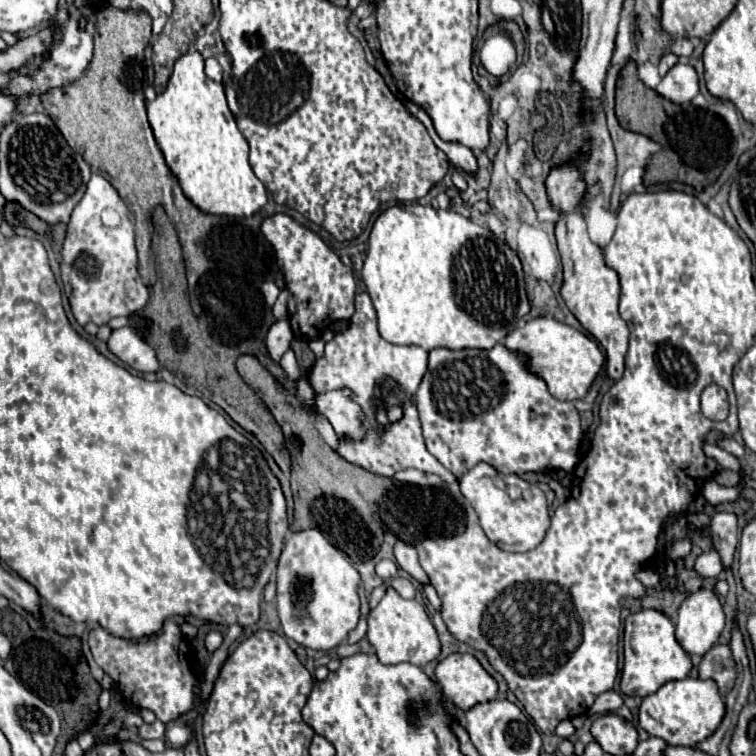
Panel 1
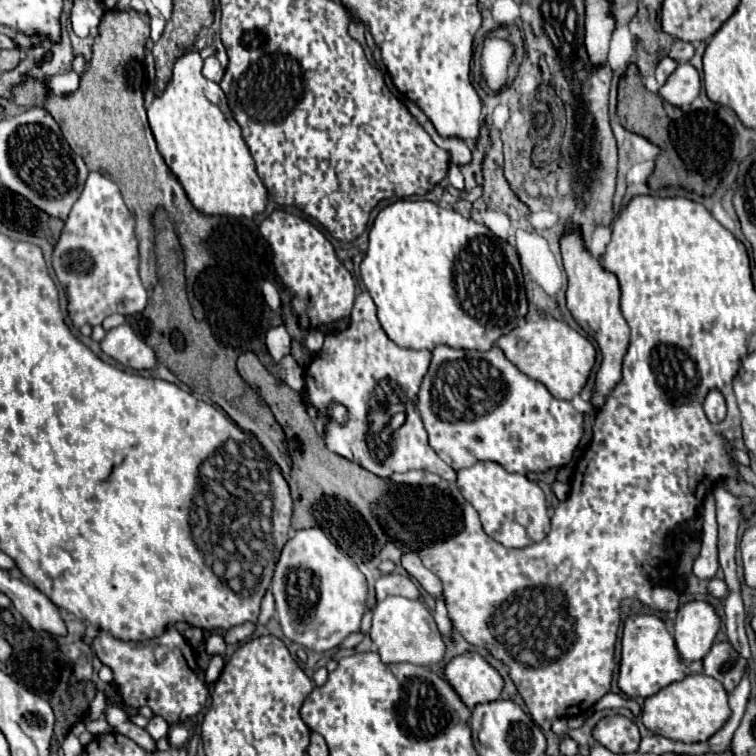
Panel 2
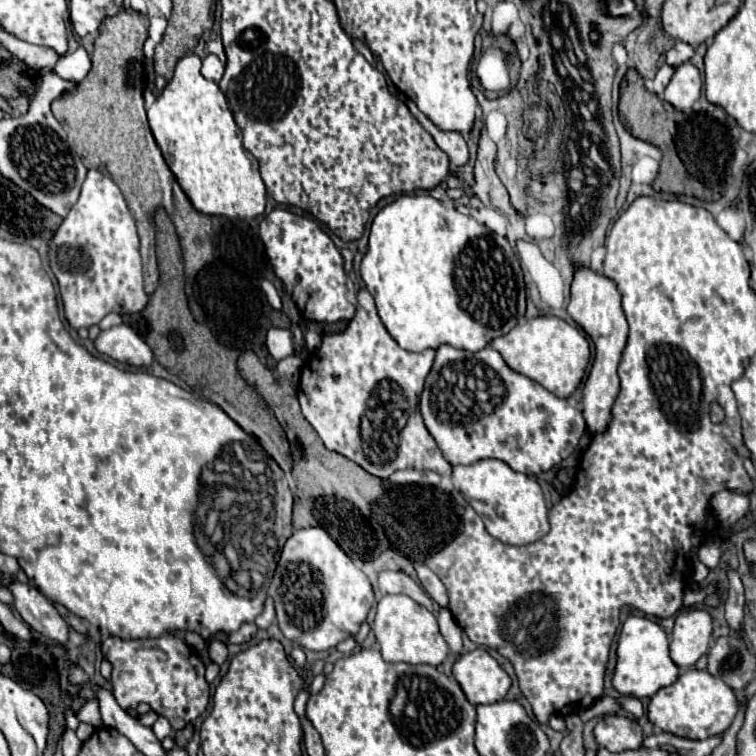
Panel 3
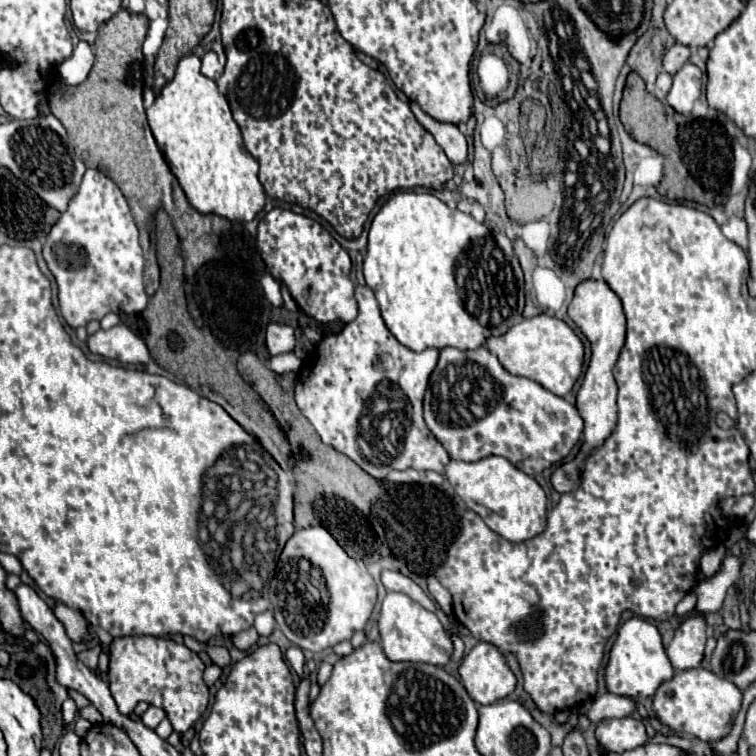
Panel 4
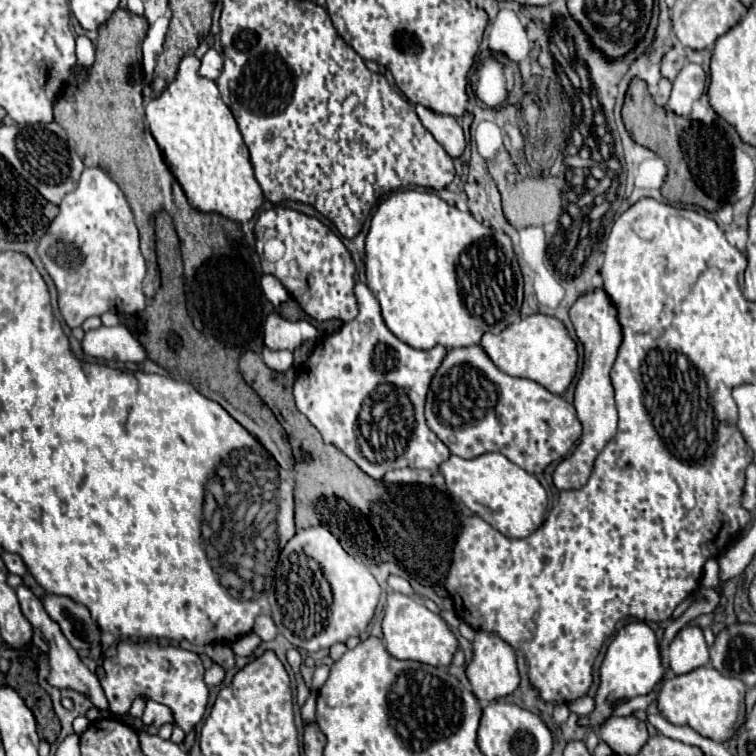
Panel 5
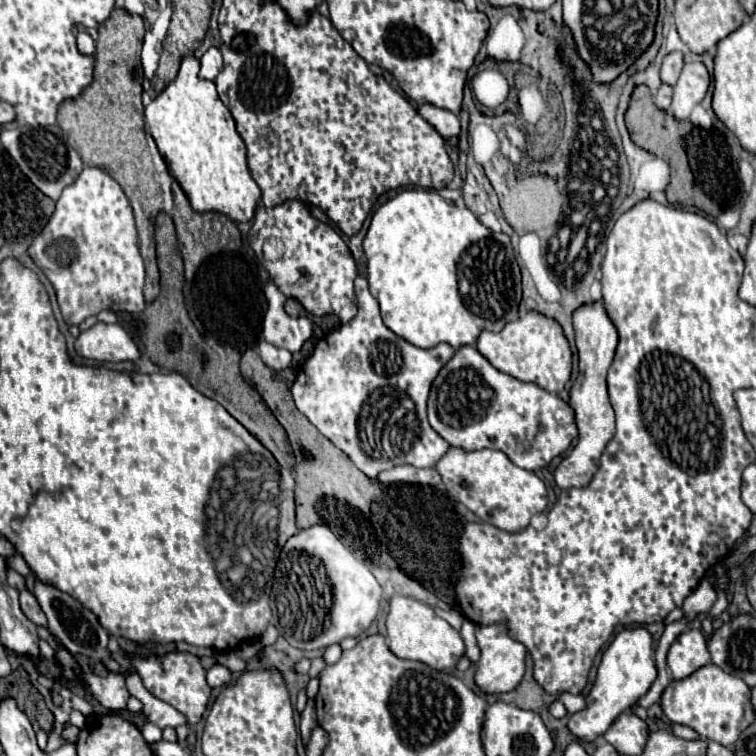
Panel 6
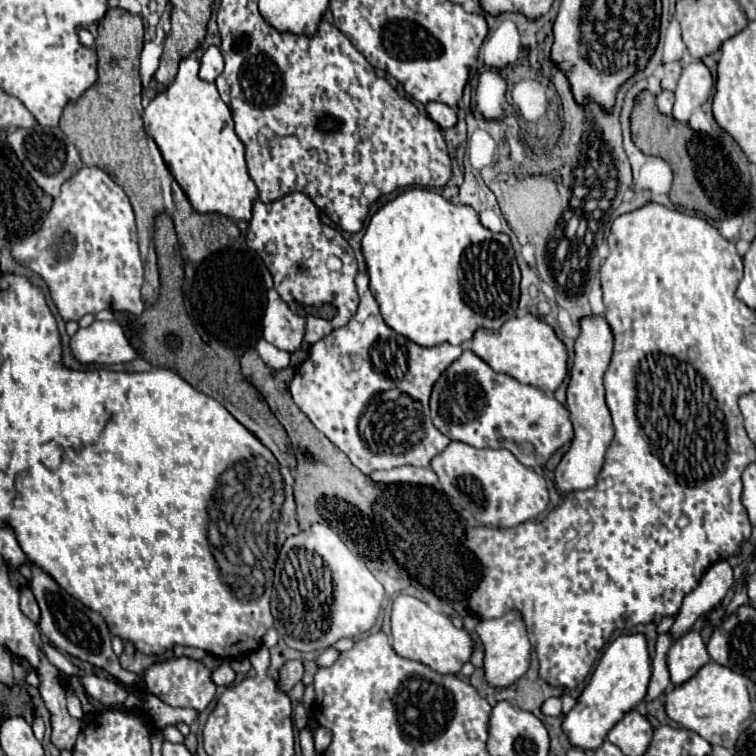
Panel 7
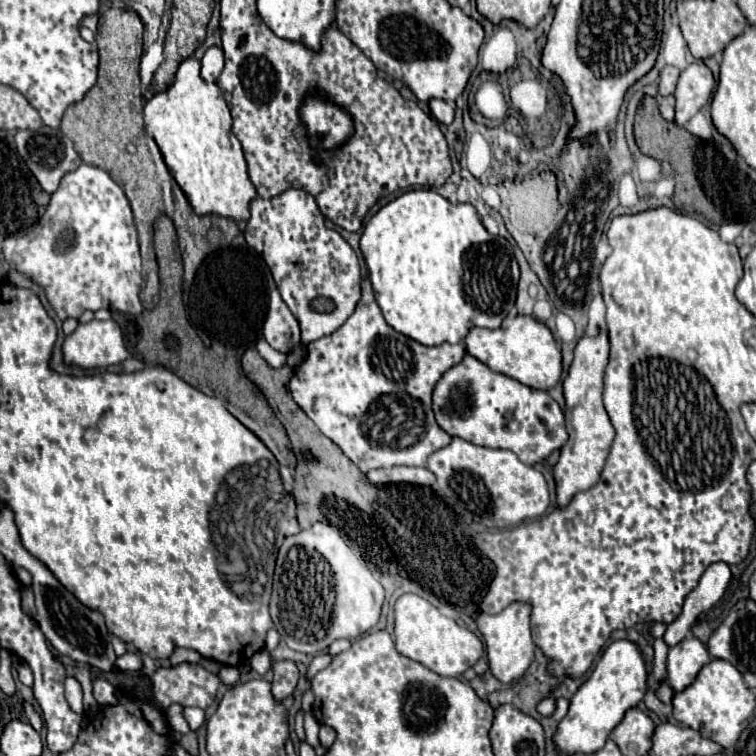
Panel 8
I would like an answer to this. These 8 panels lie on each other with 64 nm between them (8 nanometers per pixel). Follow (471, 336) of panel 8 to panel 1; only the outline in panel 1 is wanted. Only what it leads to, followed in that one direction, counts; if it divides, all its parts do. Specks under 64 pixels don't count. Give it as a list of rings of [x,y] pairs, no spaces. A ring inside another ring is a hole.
[[[534,318],[530,322],[526,322],[524,326],[516,328],[514,332],[510,332],[504,340],[506,348],[514,350],[514,352],[524,352],[530,360],[530,370],[540,374],[546,384],[548,390],[554,398],[558,400],[582,400],[590,386],[594,384],[596,376],[600,374],[600,370],[604,368],[604,354],[598,346],[596,340],[588,338],[586,334],[570,328],[564,322],[558,322],[554,318]]]

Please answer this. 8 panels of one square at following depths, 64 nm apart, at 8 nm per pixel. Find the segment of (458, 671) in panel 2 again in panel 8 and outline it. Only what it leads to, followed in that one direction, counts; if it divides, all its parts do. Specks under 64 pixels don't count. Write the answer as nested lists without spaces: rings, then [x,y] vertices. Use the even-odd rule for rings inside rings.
[[[510,604],[508,608],[504,608],[504,612],[500,614],[480,614],[478,620],[478,630],[484,636],[484,644],[486,644],[486,656],[488,656],[488,664],[490,664],[490,672],[494,674],[496,680],[510,684],[514,680],[518,680],[530,666],[530,662],[534,660],[534,642],[532,642],[532,634],[530,634],[530,608],[528,604]]]

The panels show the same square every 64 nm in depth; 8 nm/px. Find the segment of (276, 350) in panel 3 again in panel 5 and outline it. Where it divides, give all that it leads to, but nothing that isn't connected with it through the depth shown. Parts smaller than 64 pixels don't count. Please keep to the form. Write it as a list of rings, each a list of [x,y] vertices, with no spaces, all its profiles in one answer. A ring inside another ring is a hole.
[[[270,314],[264,326],[264,344],[270,350],[294,350],[304,340],[316,341],[319,332],[309,322],[288,322],[276,314]]]

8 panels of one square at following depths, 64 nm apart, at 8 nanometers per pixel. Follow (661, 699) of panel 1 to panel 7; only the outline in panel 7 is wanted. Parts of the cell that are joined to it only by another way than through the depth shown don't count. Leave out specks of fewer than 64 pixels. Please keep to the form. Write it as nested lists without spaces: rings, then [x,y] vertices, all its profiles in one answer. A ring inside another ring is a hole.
[[[708,662],[690,680],[666,692],[666,714],[670,720],[700,734],[710,744],[734,748],[744,722],[752,714],[750,680],[716,662]]]

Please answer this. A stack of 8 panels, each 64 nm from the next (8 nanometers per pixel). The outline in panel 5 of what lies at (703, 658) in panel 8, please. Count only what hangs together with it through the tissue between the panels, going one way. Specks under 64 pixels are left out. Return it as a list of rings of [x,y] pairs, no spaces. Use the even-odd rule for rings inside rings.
[[[696,624],[684,626],[668,648],[668,662],[672,662],[674,674],[686,674],[694,668],[708,664],[708,646],[704,640],[704,632]]]

